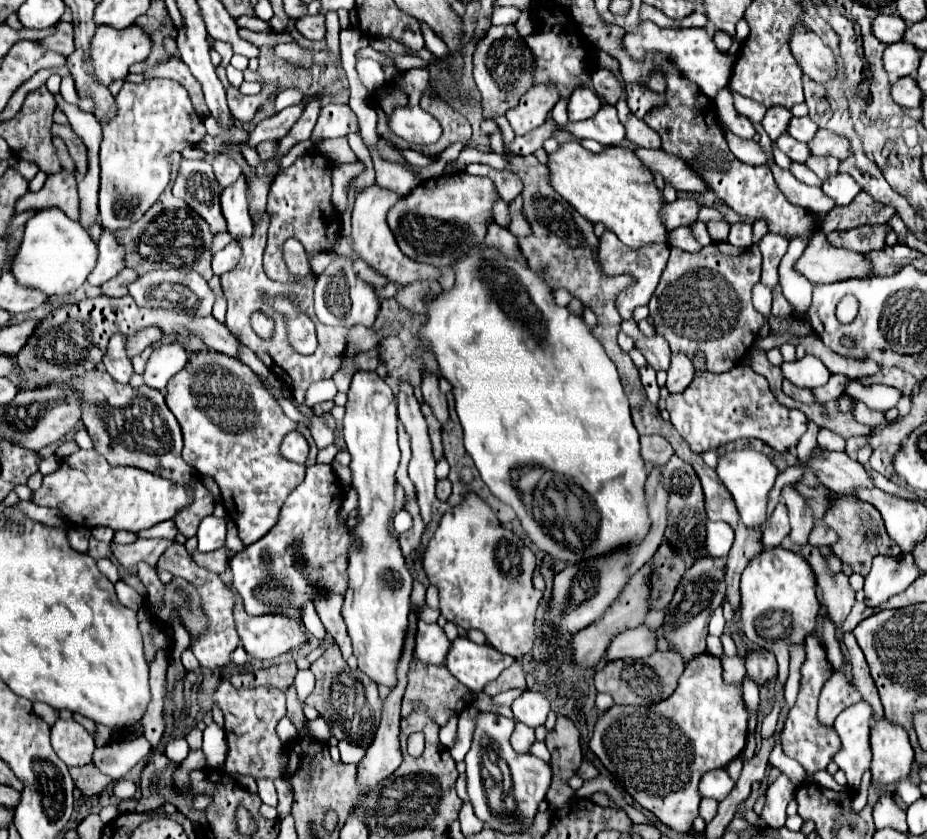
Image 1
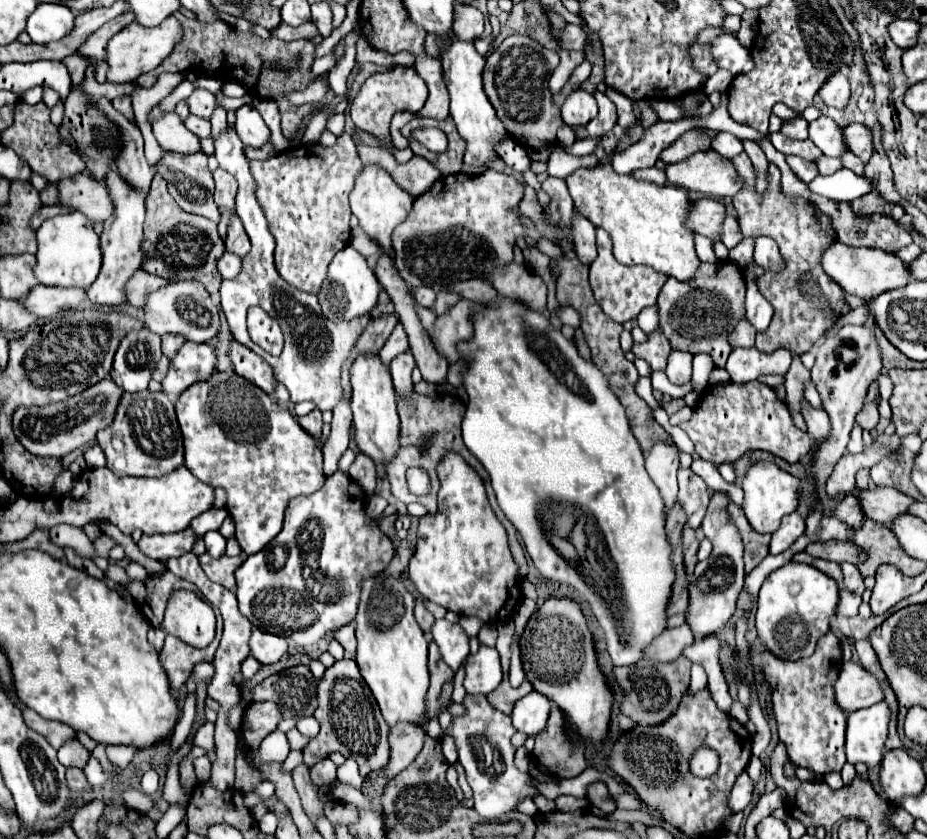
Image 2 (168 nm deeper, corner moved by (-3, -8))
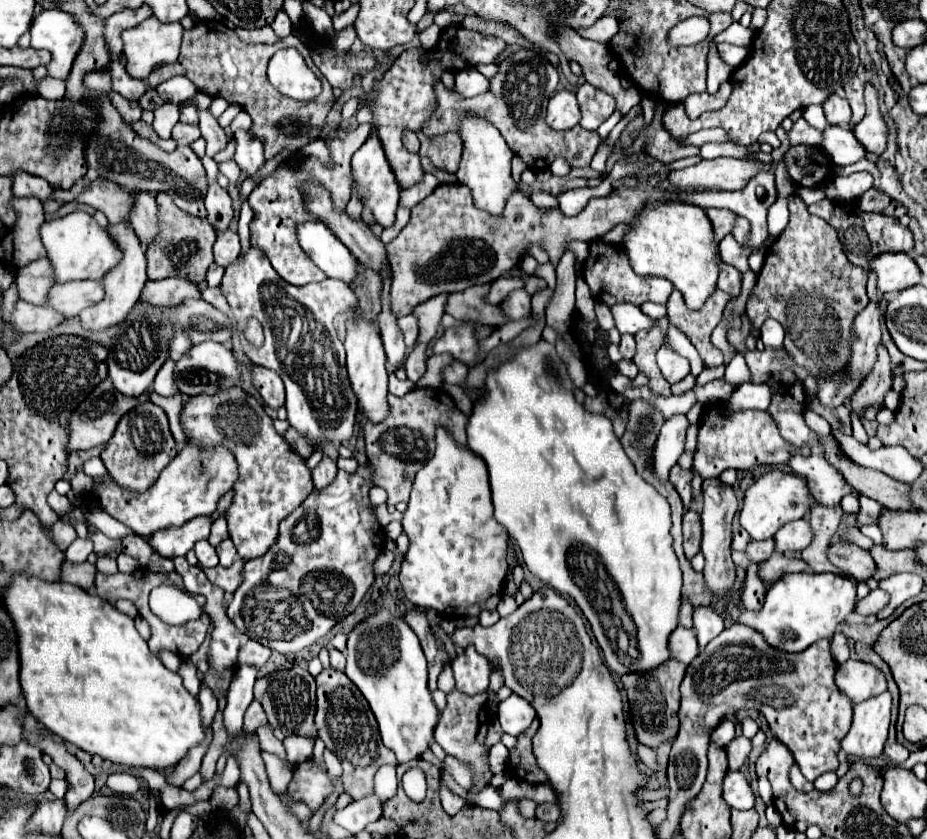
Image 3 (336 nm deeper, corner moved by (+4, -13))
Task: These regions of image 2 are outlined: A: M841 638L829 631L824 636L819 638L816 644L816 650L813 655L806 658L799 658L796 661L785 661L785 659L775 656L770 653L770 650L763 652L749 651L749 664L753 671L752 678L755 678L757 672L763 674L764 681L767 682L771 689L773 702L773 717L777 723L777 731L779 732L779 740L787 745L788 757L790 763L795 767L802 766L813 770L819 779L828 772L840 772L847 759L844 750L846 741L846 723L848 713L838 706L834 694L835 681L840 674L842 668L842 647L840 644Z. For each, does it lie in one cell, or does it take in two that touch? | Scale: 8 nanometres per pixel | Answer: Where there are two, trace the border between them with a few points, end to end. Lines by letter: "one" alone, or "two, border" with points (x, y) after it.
A: one

